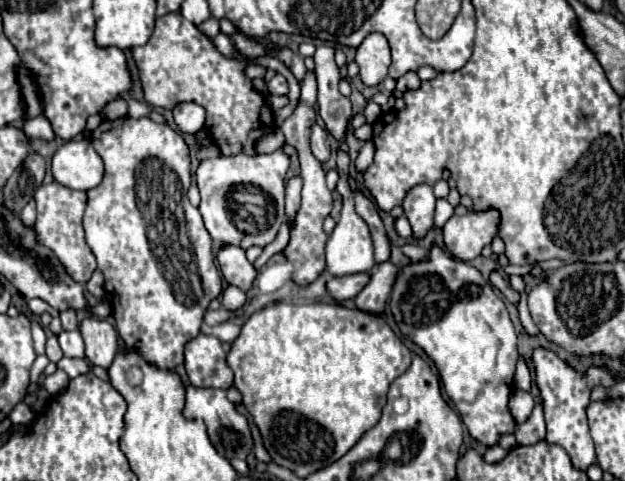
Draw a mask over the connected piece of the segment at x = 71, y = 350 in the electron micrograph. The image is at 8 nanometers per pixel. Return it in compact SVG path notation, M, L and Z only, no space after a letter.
M78 329L62 331L58 335L58 341L60 341L60 347L62 347L62 351L64 351L66 357L85 358L85 344L82 335L78 333Z

